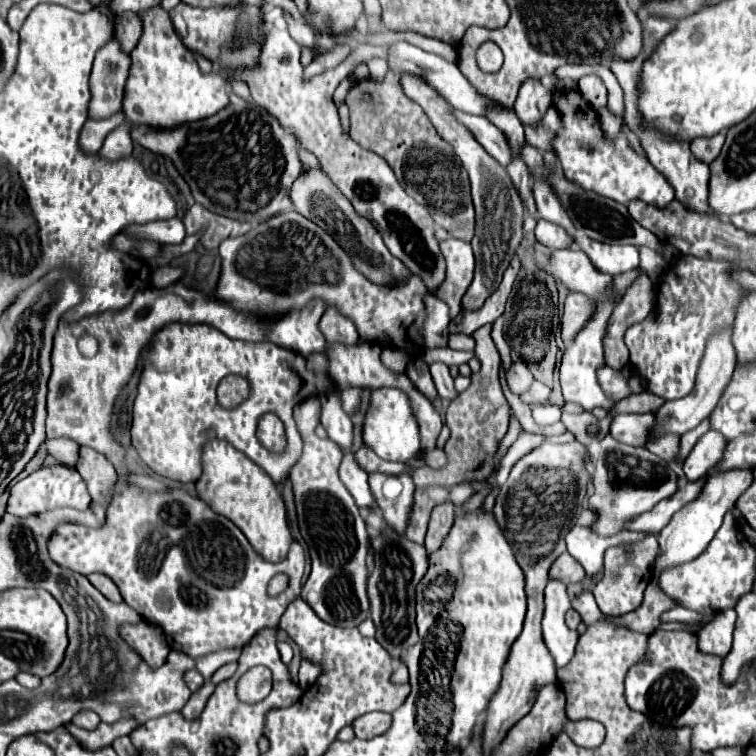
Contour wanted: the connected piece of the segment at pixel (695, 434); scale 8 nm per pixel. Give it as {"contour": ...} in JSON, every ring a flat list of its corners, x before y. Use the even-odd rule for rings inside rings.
{"contour":[[703,419,701,421,701,425,699,427,695,427,695,429,691,429,691,431,687,431,687,433,683,433,683,437,681,437,681,451,679,451,679,465,681,465,681,461,691,453,691,449,693,449,693,445,697,443,697,439,705,433,705,431,709,431,711,429,711,425,709,425,709,419]]}

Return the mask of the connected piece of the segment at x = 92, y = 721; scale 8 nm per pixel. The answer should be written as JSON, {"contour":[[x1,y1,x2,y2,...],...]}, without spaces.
{"contour":[[83,709,83,711,79,711,79,713,71,719,71,723,77,725,77,727,81,727,81,729,95,729,95,727,101,723,101,719,99,719,99,715,97,715,95,711]]}

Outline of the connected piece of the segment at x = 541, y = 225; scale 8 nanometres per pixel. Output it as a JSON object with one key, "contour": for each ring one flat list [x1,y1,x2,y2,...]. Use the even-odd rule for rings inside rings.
{"contour":[[539,219,537,227,535,227,535,237,541,245,551,247,551,249,565,249,573,243,573,239,569,239,569,235,565,233,565,229]]}

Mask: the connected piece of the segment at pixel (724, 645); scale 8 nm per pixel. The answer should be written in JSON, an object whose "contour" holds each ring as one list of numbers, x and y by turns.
{"contour":[[735,609,719,611,715,619,699,631,699,647,707,653,725,657,732,647,735,619]]}

